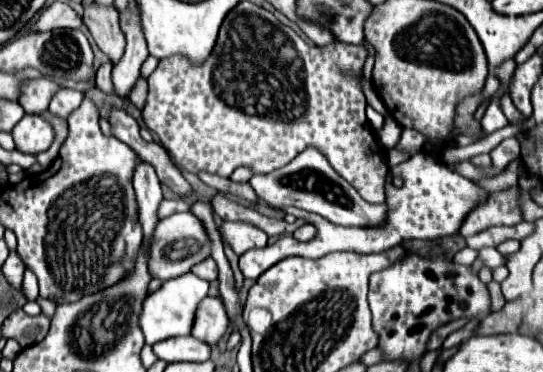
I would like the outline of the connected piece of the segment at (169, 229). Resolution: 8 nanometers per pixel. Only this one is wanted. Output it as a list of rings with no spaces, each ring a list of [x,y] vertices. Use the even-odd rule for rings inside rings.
[[[190,211],[160,219],[150,245],[152,247],[150,247],[148,267],[150,267],[152,277],[162,279],[162,281],[168,281],[168,279],[188,273],[196,263],[208,259],[210,251],[212,251],[212,243],[208,241],[208,231],[204,229],[204,223],[196,215],[192,215]]]

